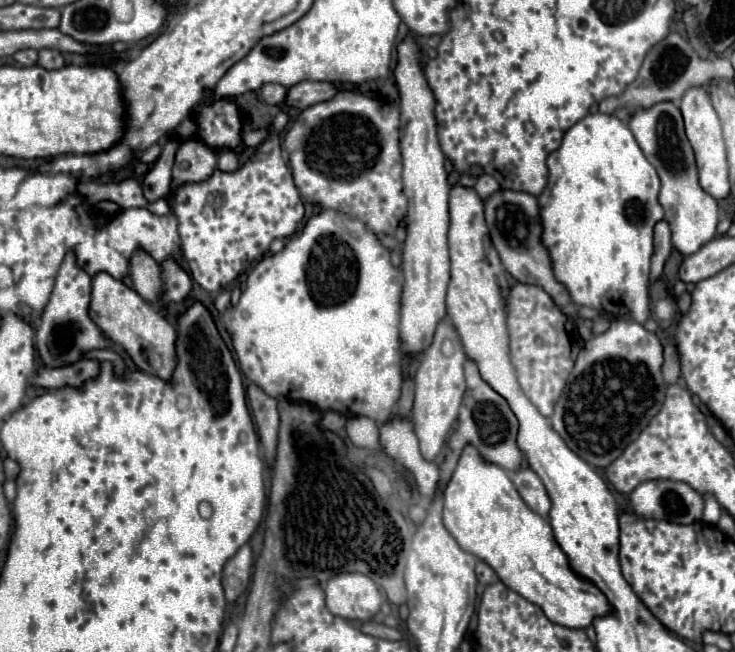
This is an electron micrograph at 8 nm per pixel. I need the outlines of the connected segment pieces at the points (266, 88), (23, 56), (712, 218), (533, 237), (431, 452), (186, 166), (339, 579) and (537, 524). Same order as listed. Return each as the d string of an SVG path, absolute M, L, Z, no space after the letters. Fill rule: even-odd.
M262 84L258 88L258 98L266 104L280 104L286 96L288 88L286 86L280 86L280 84Z
M28 48L28 50L18 50L18 52L14 54L14 60L16 60L18 64L22 64L22 66L32 66L32 64L38 62L38 52L32 50L32 48Z
M660 102L652 108L638 108L628 122L636 142L640 144L648 162L656 168L662 188L658 202L666 212L666 222L672 230L672 244L682 254L698 252L708 240L716 236L718 224L718 202L708 196L698 184L698 172L690 142L684 134L682 112L674 102Z
M498 190L490 196L490 202L484 200L484 210L486 210L486 224L490 230L494 248L498 250L500 260L504 268L512 274L512 278L520 282L528 282L528 284L540 284L556 300L556 304L560 304L560 308L568 316L574 316L578 312L578 306L570 302L566 288L560 282L556 282L552 274L548 250L540 242L542 224L538 216L536 196L528 192L518 192L518 190Z
M440 322L434 342L432 346L424 352L418 372L414 376L414 384L416 384L416 396L414 396L414 408L412 408L412 426L416 432L416 438L420 442L420 452L426 460L436 460L438 454L444 448L444 440L452 428L452 424L456 422L460 404L462 404L462 396L466 392L466 382L464 382L464 360L466 354L462 350L460 338L456 334L456 330L448 324L448 322ZM450 340L454 344L454 354L452 356L444 356L442 352L442 344Z
M186 140L178 152L172 168L172 188L182 182L202 182L212 176L216 168L216 152L202 140Z
M344 572L332 576L326 584L326 606L334 616L346 620L370 620L382 604L378 586L358 572Z
M472 446L464 448L460 462L454 470L454 476L448 488L444 490L442 516L444 516L444 526L456 538L460 548L464 548L466 552L472 552L476 558L490 564L508 588L518 592L528 602L540 606L542 612L548 616L548 620L552 620L554 624L560 624L566 628L588 628L598 616L606 616L614 612L608 598L588 578L578 576L570 568L568 556L562 552L562 548L554 540L552 526L548 524L548 520L532 512L524 504L524 500L520 500L520 494L516 492L508 474L502 468L496 468L496 464L488 464L486 460L480 460L480 454Z

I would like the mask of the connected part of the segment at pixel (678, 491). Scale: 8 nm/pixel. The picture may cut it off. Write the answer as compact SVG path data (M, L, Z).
M650 480L632 490L630 510L638 518L694 524L702 520L704 498L696 490L688 488L688 484L672 480Z

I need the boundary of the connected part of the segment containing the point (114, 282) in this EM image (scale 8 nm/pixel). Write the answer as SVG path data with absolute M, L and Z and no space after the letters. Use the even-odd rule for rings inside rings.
M98 272L92 278L92 300L90 300L90 318L96 322L96 326L114 342L122 344L134 364L154 376L160 376L162 380L170 380L172 368L176 364L174 358L174 342L176 342L176 330L166 322L166 318L148 304L136 290L128 288L122 280L110 276L108 272Z

